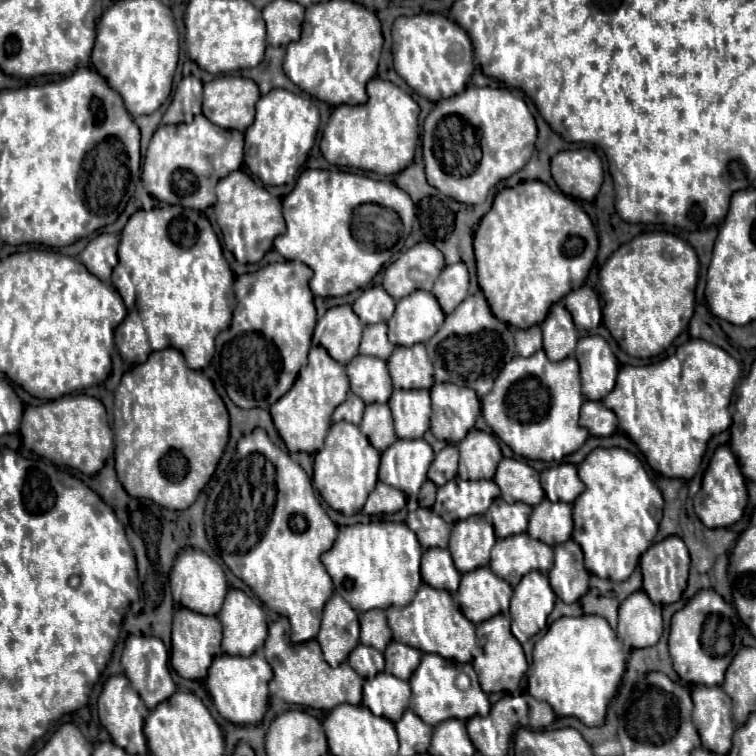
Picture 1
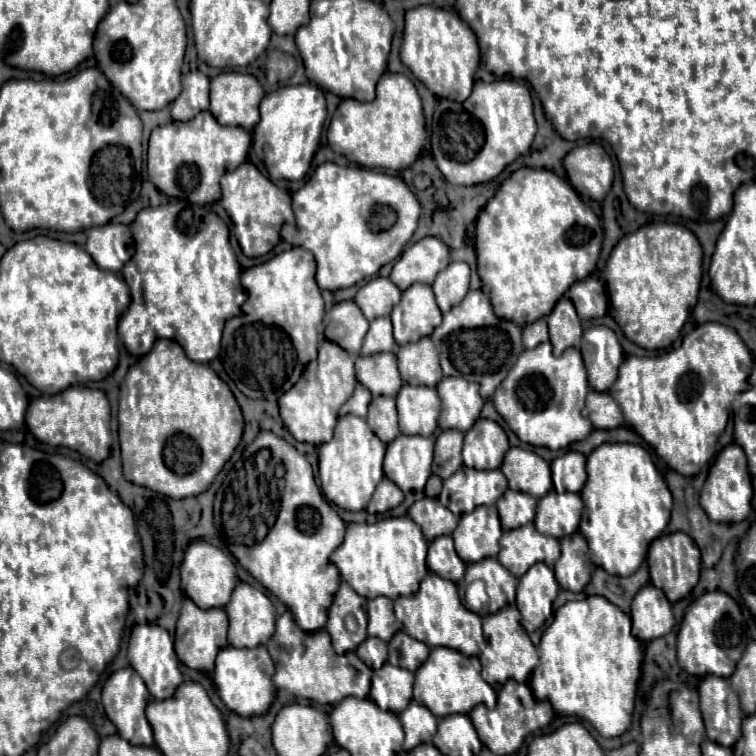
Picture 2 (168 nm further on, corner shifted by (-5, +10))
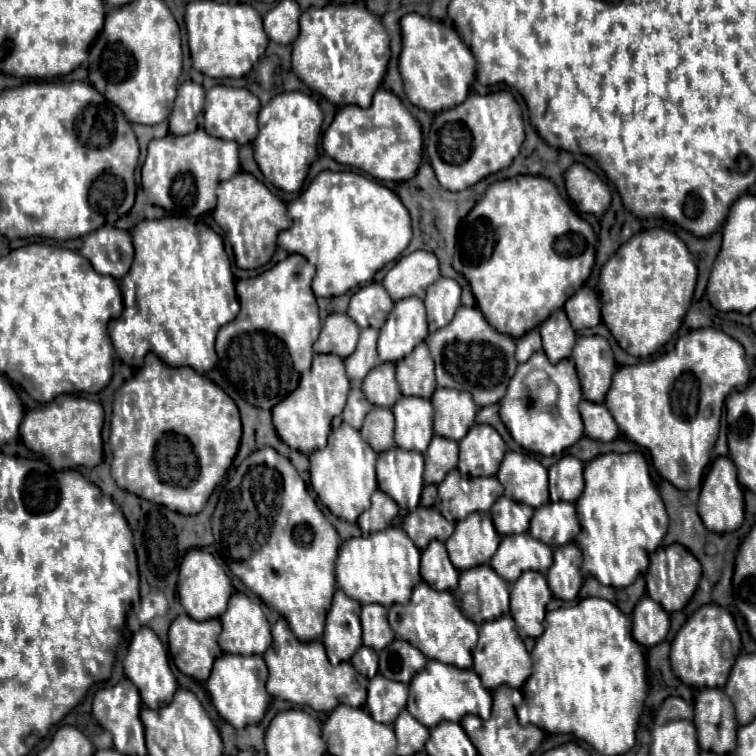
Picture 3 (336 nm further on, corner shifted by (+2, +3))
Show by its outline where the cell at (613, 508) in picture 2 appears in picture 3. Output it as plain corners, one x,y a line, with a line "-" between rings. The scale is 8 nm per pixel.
640,451
606,453
584,465
586,487
576,501
580,533
576,545
582,549
583,576
596,577
602,585
628,587
648,569
648,557
654,553
668,529
668,513
650,481
648,463

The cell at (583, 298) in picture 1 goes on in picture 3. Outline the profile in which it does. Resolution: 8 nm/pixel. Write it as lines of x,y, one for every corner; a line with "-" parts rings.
582,287
564,305
574,329
588,329
600,323
600,301
594,289

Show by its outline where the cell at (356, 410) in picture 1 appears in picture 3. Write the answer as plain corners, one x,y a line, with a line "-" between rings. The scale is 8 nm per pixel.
350,389
348,393
348,403
340,415
340,421
352,425
354,429
360,429
366,413
372,409
372,405
366,401
364,393
360,393
360,389

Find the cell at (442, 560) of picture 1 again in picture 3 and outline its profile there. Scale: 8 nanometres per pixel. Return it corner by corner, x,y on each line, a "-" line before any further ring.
430,541
428,549
422,551
422,563
420,563
422,579
440,591
450,591
458,587
458,575
460,571
450,563
444,543

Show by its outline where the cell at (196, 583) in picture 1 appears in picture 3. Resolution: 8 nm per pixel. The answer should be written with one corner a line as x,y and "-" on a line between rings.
190,549
180,563
180,577
178,577
178,599
186,609
186,613
196,621
216,619
224,613
230,595
232,595
230,577
216,563
216,559
208,551

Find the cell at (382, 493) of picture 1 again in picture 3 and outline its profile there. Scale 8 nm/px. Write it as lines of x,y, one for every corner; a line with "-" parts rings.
376,489
372,495
372,505
368,511
364,511
358,517
358,525
362,531
376,531
376,529
386,529
390,525
390,521
396,517
398,513
398,505
394,503
394,499
390,499
384,491

